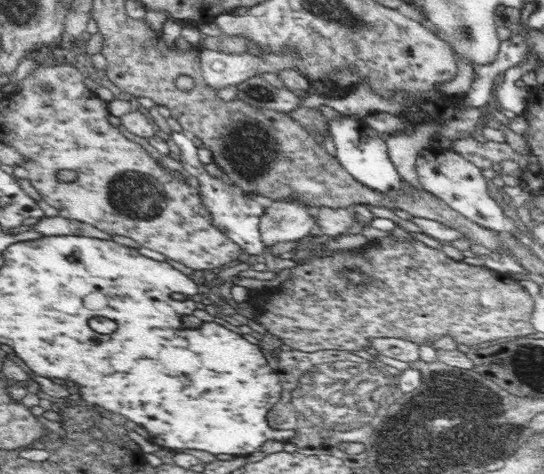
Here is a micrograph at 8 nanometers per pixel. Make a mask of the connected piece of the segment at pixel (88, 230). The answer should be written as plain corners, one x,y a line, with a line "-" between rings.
60,215
55,217
42,217
39,222
32,225
30,230
40,232
43,236
86,236
110,240
111,235
106,231
94,227
94,225
77,220
67,219

